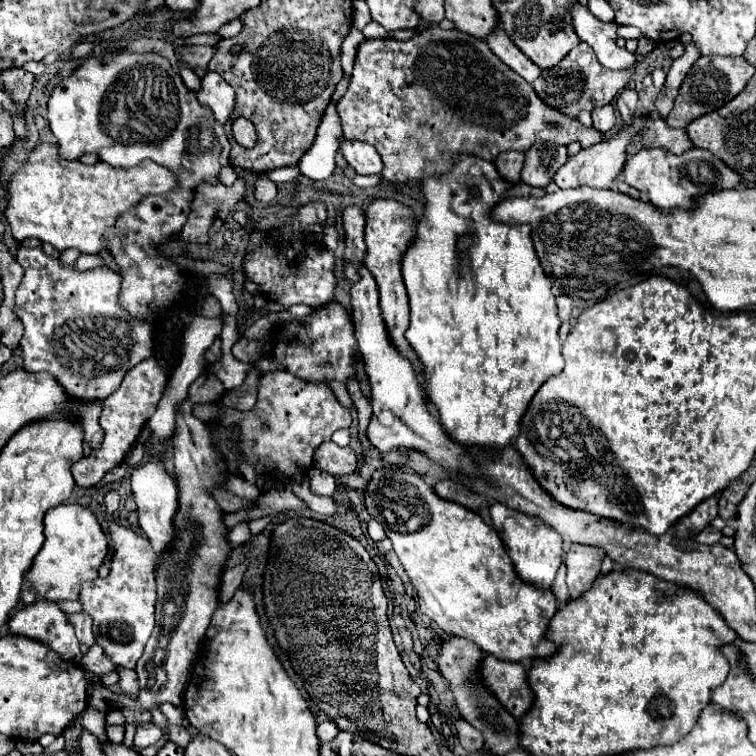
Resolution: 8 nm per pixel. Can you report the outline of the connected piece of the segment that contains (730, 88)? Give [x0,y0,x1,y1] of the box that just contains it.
[667,56,755,128]

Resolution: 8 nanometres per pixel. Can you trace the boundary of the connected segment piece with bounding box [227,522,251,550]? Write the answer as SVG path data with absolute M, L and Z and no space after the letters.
M241 522L241 524L237 524L237 526L229 532L227 542L231 544L231 550L235 550L235 548L241 546L249 536L251 536L251 532L249 532L249 528L247 528L247 522Z

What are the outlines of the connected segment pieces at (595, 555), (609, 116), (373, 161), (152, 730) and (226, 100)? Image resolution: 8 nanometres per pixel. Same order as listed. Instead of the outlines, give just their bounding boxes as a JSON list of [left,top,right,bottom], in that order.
[[565,544,605,598],[591,104,615,132],[339,140,383,174],[135,722,161,750],[197,72,235,124]]

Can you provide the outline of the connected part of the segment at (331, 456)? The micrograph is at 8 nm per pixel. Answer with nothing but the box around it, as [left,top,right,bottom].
[313,441,357,476]

